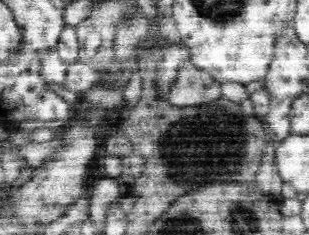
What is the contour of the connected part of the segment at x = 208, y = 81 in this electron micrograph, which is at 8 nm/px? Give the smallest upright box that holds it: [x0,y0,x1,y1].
[166,64,222,106]

